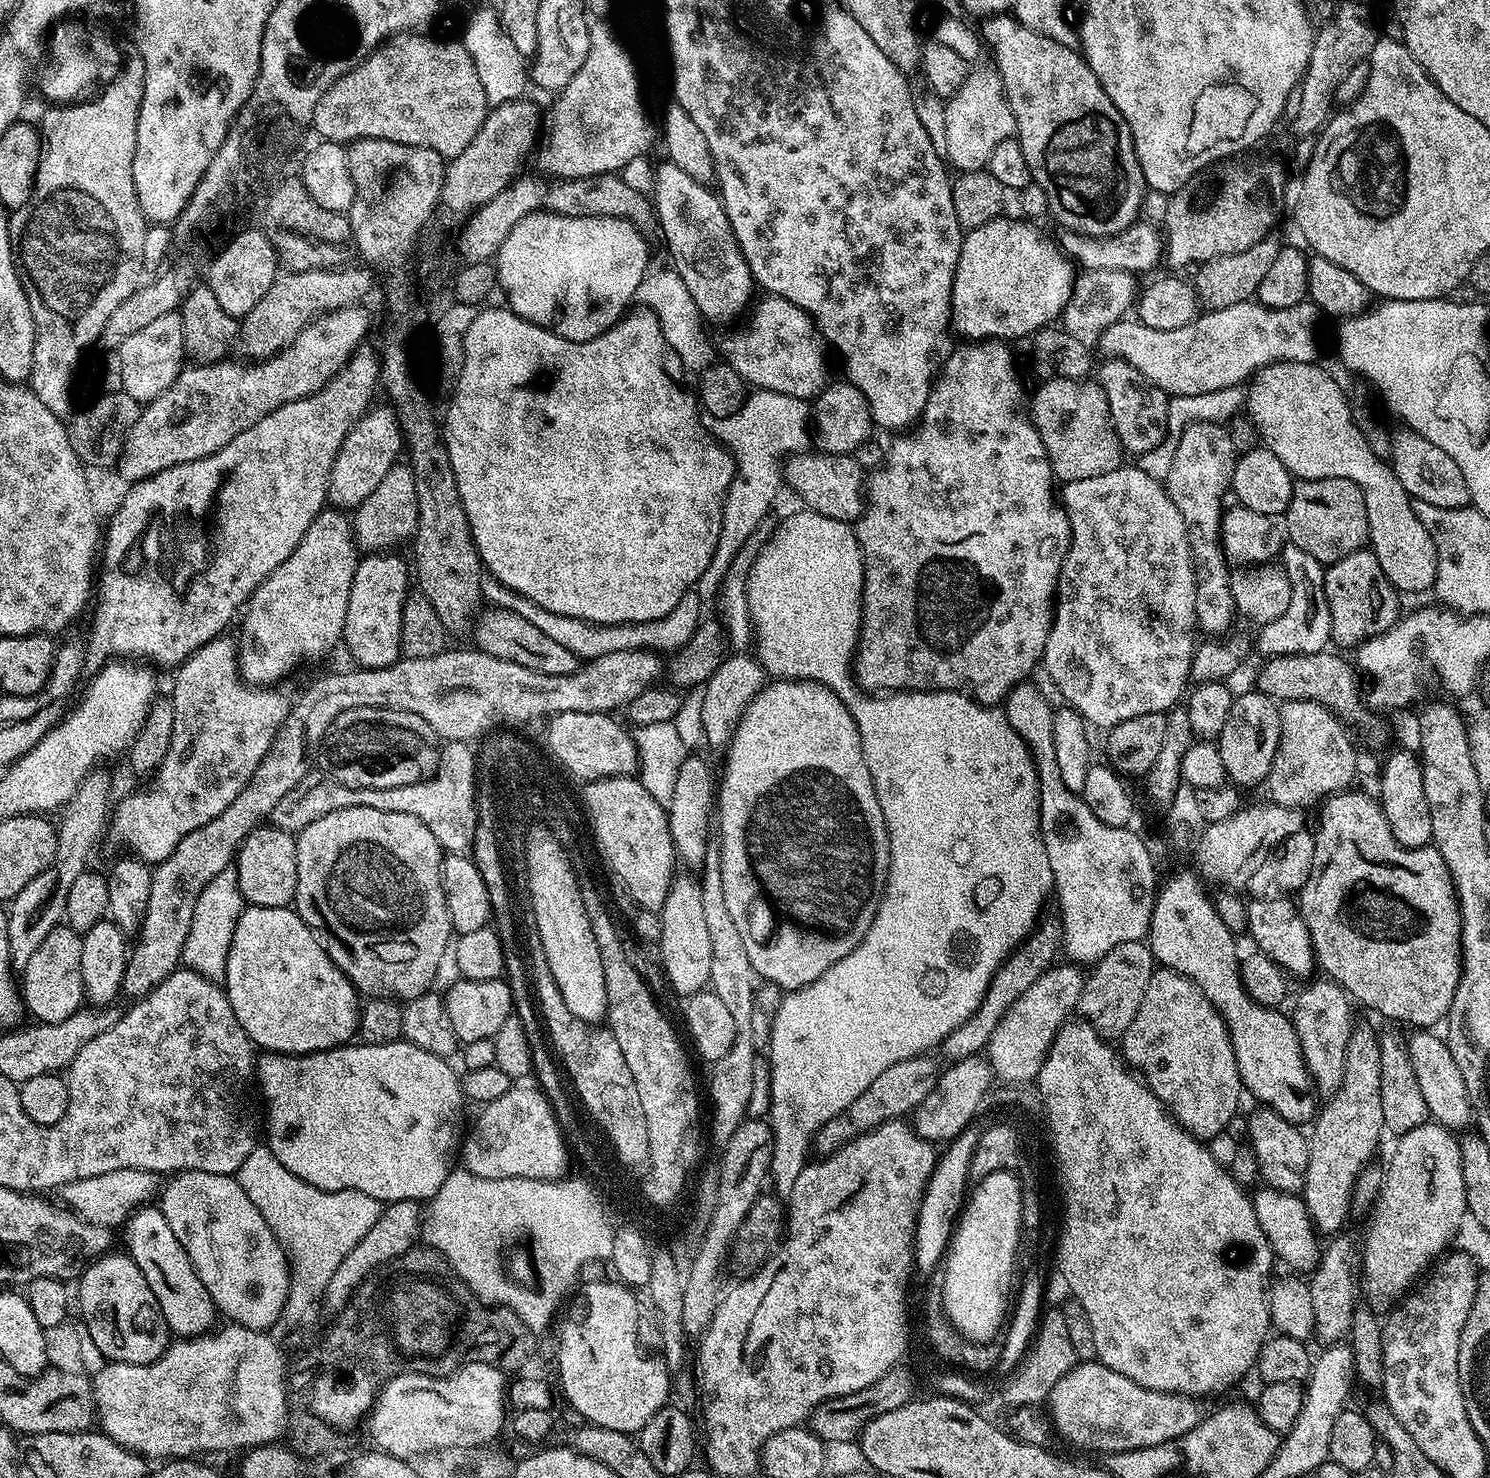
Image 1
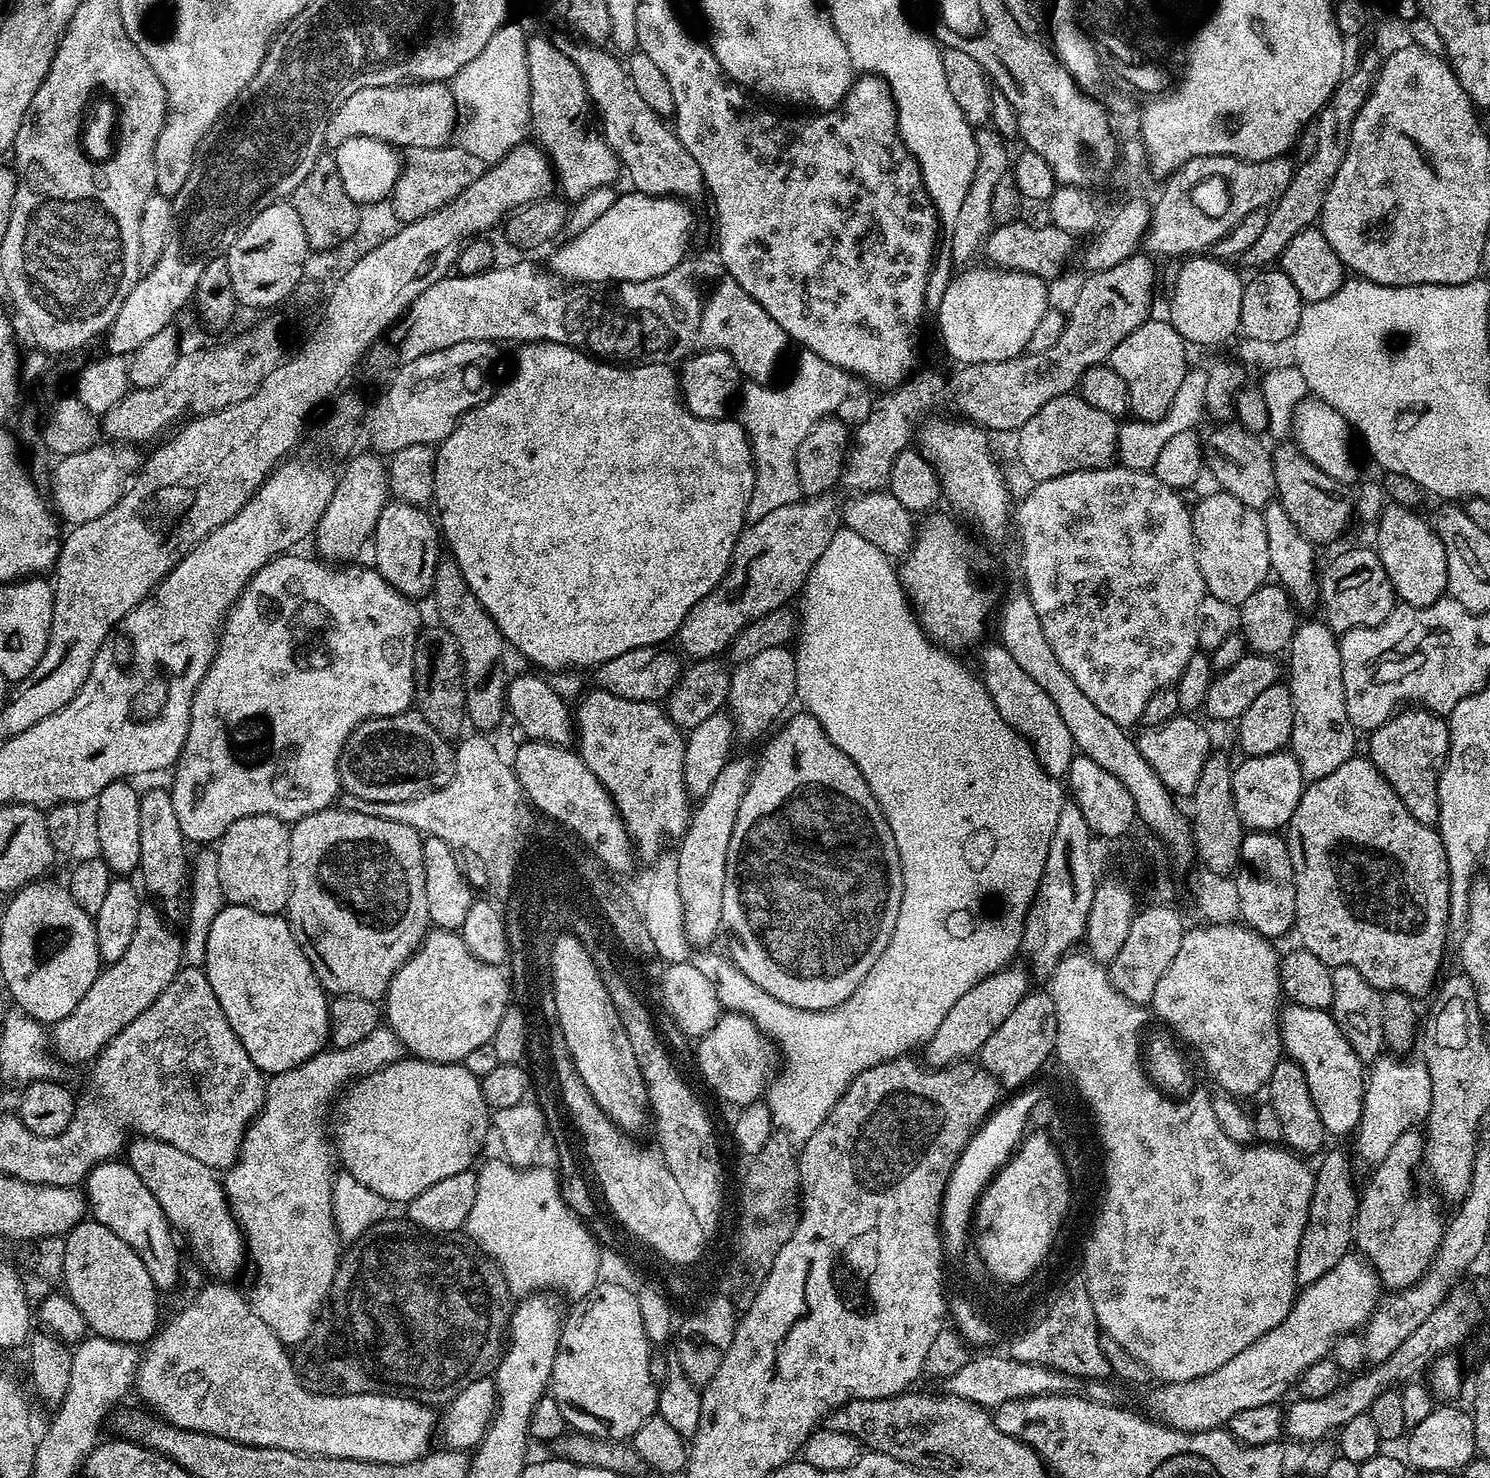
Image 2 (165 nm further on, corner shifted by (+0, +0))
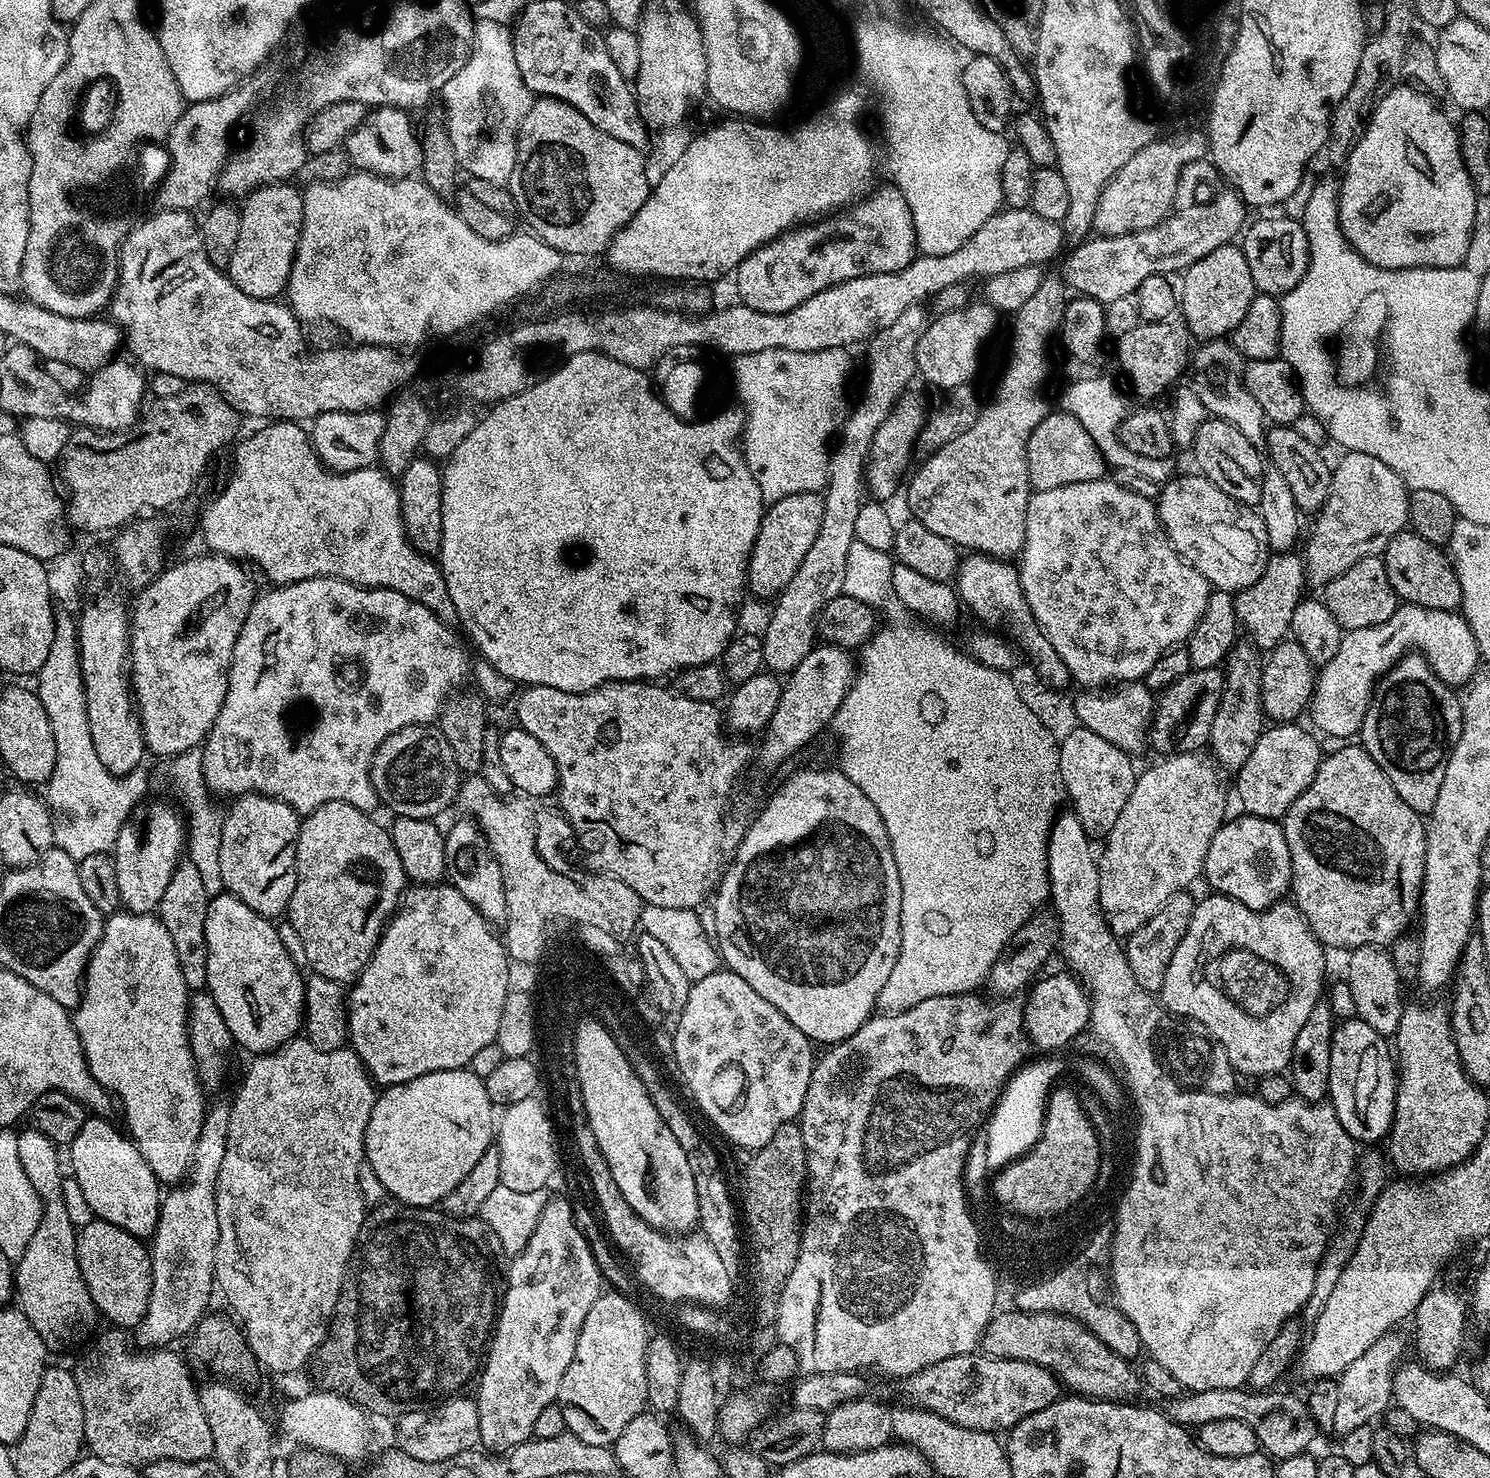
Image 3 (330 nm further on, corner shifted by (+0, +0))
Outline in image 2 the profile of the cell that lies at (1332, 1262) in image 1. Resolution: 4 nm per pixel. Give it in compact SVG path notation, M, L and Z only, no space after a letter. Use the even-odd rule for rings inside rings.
M1419 1131L1404 1132L1398 1142L1390 1146L1386 1158L1371 1169L1372 1177L1358 1196L1354 1244L1388 1290L1417 1284L1444 1237L1446 1220L1440 1217L1441 1201L1436 1196L1437 1201L1432 1196L1423 1196L1416 1185L1416 1171L1422 1168L1424 1141Z

